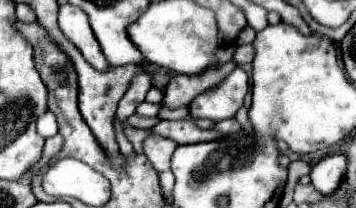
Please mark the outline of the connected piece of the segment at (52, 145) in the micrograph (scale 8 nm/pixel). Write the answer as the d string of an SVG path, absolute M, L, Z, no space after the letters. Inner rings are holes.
M57 134L57 136L53 136L53 138L47 138L45 140L45 150L43 150L43 158L41 158L41 162L37 164L37 168L41 166L47 166L49 162L51 162L51 158L53 156L57 156L57 152L61 150L61 146L63 146L63 138Z

